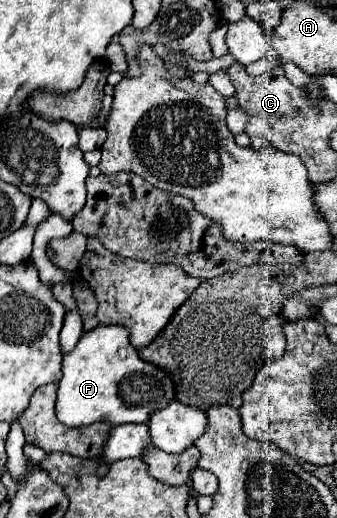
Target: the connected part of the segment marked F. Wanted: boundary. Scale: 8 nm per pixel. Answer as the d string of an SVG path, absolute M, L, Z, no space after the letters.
M98 325L80 337L74 351L64 355L62 379L56 399L56 415L68 427L104 421L108 425L148 423L152 413L176 399L176 383L168 371L140 359L122 325Z

